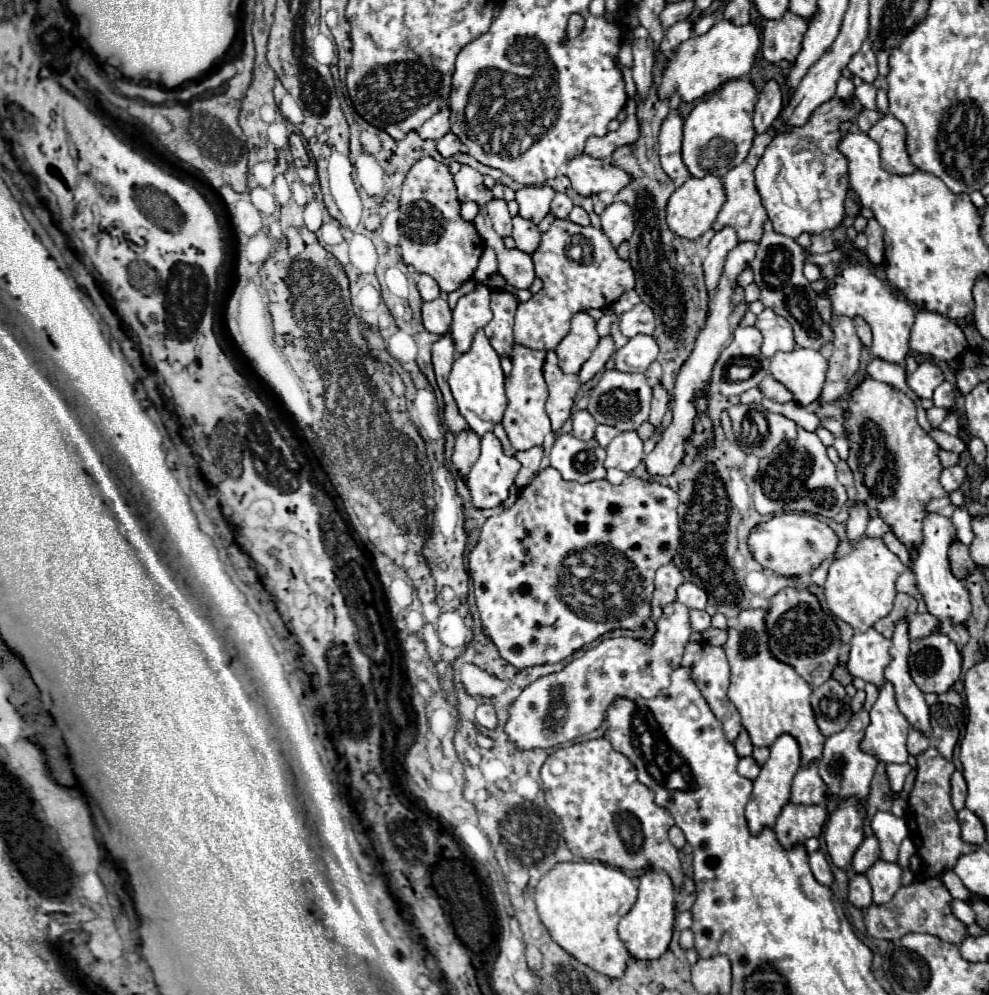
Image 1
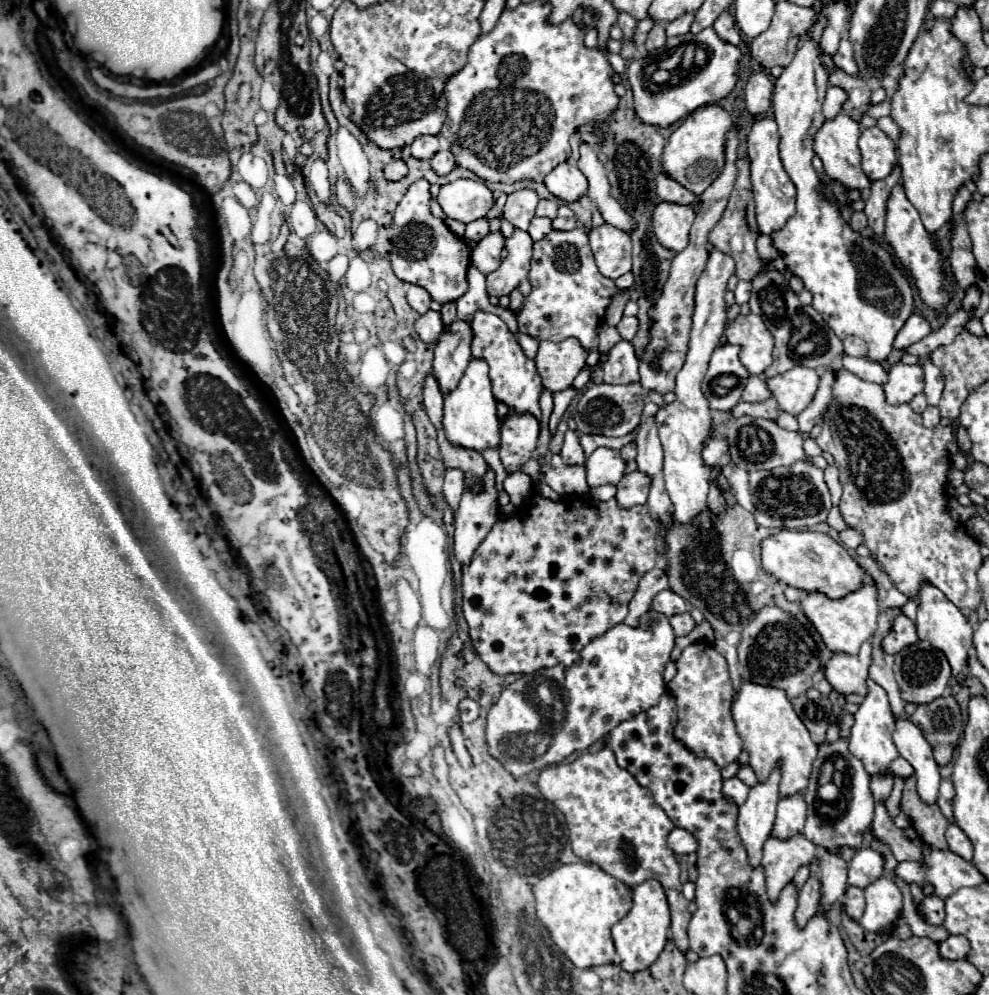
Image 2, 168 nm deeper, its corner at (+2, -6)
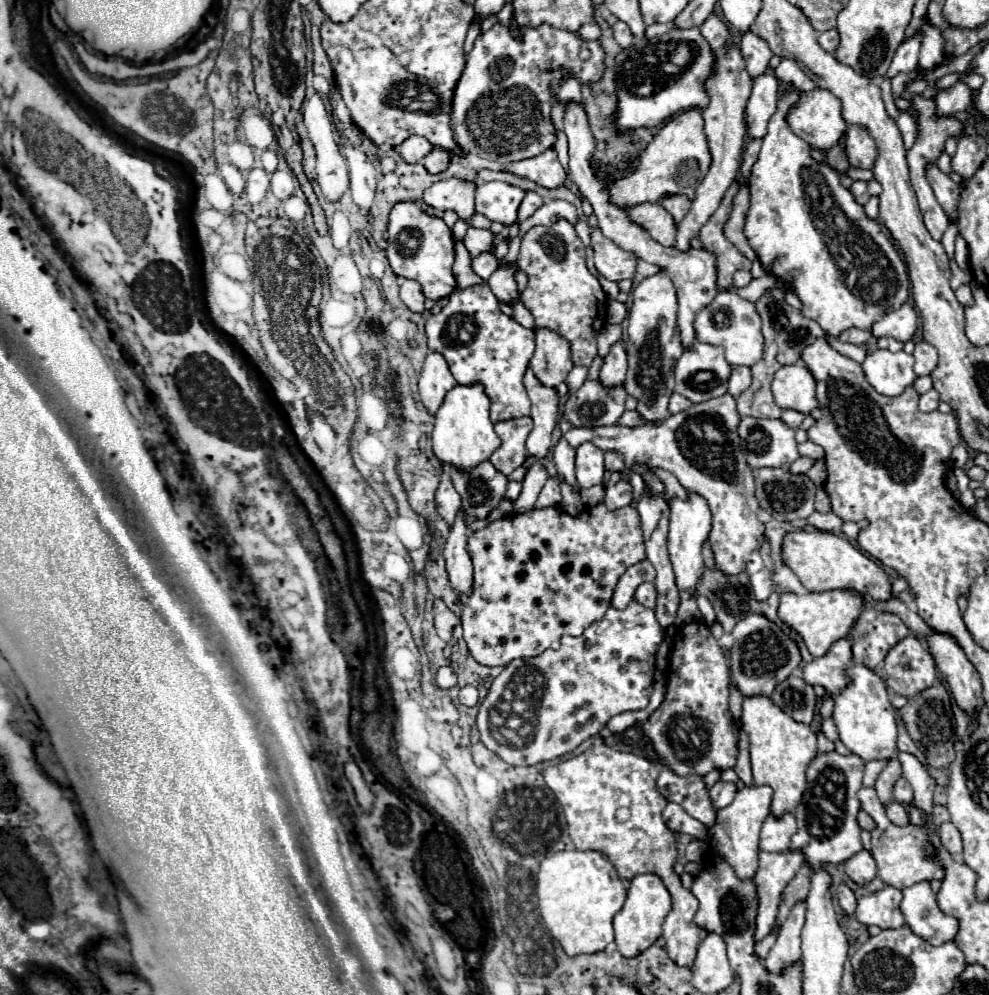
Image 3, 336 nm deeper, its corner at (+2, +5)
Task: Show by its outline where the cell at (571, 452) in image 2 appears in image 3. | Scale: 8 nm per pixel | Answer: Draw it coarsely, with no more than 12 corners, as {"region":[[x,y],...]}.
{"region":[[564,440],[554,448],[558,476],[576,484],[576,450]]}

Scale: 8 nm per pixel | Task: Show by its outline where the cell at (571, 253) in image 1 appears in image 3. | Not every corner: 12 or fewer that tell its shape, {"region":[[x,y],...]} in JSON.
{"region":[[568,220],[534,226],[516,264],[536,328],[590,366],[606,294]]}

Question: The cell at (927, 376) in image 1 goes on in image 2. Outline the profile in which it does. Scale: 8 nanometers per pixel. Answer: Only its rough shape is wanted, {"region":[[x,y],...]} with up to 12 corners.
{"region":[[898,361],[882,387],[890,405],[910,403],[924,389],[920,365]]}

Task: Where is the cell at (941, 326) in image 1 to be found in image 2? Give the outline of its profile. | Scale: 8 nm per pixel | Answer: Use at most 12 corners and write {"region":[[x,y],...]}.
{"region":[[912,313],[892,345],[904,349],[930,333],[928,321]]}

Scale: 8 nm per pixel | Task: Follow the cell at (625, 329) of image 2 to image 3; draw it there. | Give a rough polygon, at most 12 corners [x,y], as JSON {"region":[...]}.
{"region":[[608,300],[608,324],[620,324],[628,316],[626,304]]}

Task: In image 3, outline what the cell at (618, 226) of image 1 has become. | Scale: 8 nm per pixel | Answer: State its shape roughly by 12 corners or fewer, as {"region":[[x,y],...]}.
{"region":[[600,228],[592,232],[594,264],[604,278],[634,276],[636,256]]}

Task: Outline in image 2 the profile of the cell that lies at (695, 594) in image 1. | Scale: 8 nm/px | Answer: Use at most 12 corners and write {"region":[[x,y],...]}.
{"region":[[670,589],[652,599],[652,611],[672,617],[684,613],[686,601]]}

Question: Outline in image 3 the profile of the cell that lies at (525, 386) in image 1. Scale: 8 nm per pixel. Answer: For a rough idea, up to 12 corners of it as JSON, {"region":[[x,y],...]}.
{"region":[[532,418],[502,420],[494,426],[500,448],[490,462],[510,474],[526,460]]}

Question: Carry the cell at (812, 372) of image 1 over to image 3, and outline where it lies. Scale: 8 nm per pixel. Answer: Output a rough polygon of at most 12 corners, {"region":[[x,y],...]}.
{"region":[[804,362],[774,374],[772,394],[782,410],[810,414],[816,382]]}

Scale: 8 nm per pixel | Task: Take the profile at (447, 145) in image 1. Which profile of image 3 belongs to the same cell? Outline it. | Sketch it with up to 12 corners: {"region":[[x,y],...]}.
{"region":[[436,146],[422,164],[430,174],[448,168],[450,156]]}

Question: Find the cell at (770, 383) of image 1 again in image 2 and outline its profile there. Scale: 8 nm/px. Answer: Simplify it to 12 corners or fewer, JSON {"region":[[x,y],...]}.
{"region":[[748,377],[742,401],[764,401],[770,397],[762,377]]}

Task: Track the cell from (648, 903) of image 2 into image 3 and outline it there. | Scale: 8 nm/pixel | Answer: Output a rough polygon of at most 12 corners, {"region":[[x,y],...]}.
{"region":[[656,874],[630,880],[614,916],[618,952],[634,958],[662,936],[670,894]]}

